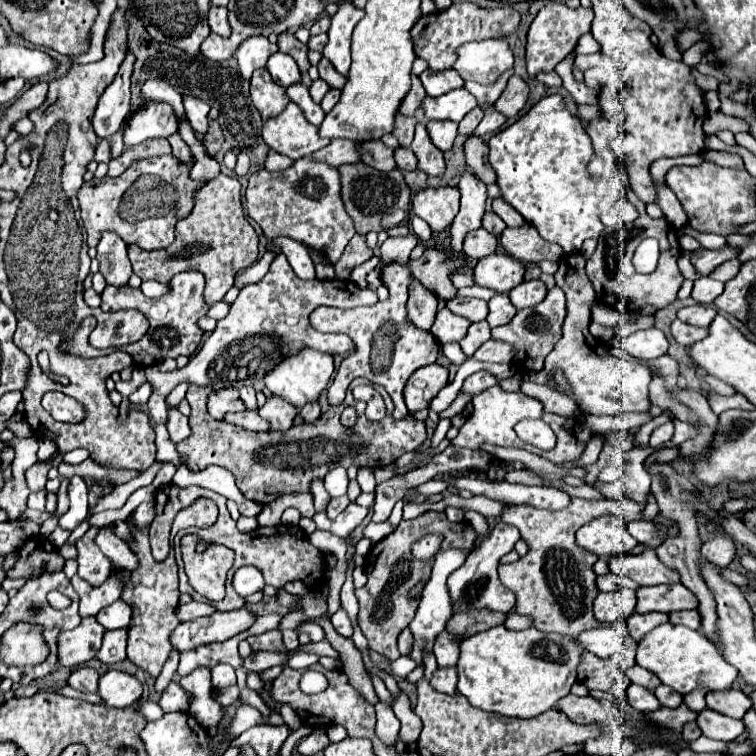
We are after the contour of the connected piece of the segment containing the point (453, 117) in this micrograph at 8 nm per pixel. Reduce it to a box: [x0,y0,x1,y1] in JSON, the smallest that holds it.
[418,87,478,123]

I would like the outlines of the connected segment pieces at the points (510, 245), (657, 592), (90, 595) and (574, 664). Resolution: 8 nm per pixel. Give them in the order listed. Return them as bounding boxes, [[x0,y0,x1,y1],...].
[[500,223,564,263],[638,583,698,613],[72,571,130,617],[456,625,618,719]]

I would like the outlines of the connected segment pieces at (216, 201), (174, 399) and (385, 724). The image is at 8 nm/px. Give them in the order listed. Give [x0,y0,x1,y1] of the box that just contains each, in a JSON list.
[[128,175,258,305],[166,383,190,407],[374,701,400,743]]

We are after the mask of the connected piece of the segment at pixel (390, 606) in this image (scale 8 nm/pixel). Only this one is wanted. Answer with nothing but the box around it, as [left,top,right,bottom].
[356,511,478,661]

